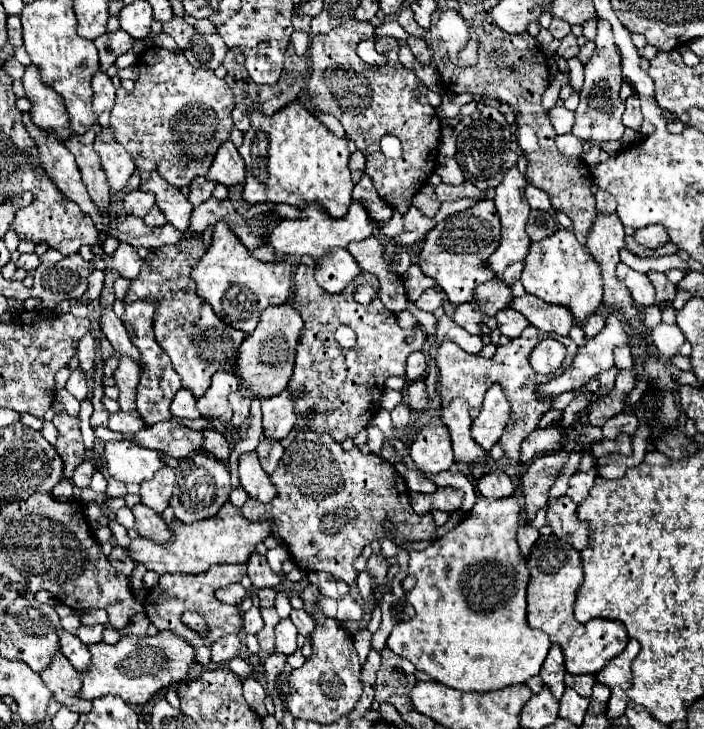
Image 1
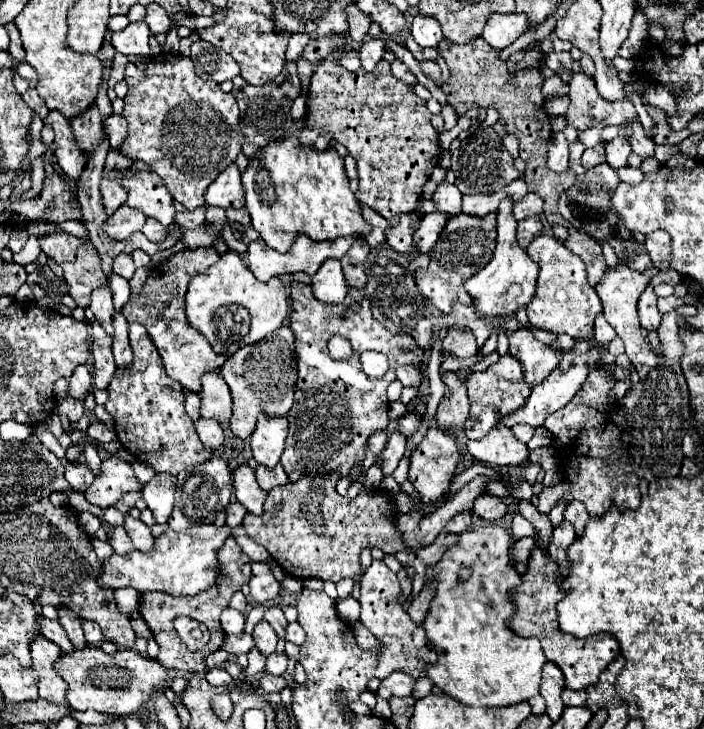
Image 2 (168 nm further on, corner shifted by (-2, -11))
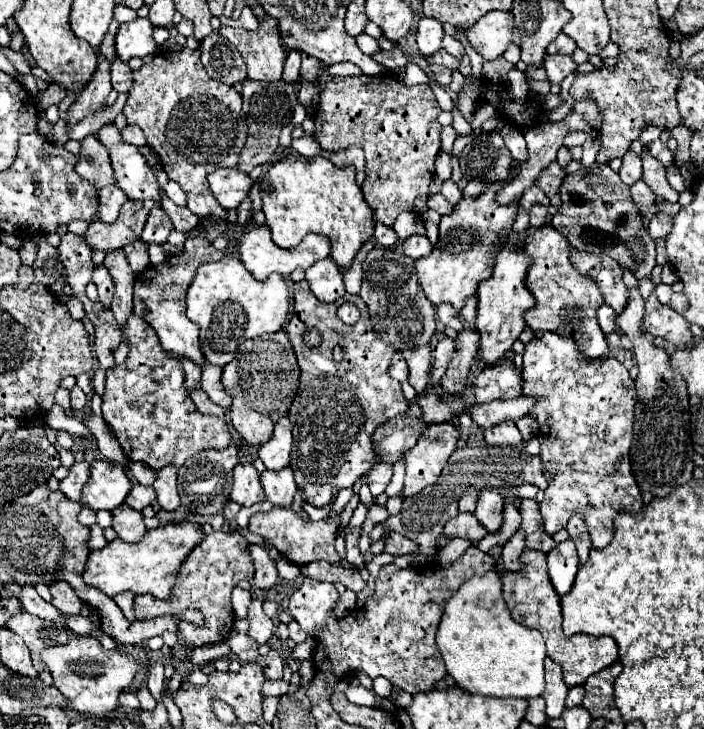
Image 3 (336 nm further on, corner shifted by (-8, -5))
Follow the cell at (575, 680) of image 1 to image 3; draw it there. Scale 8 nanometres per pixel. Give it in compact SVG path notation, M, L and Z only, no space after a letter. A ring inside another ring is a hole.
M583 685L571 687L571 689L569 689L569 695L567 695L565 705L567 705L567 707L577 707L577 705L581 705L583 697L585 697L585 689L583 689Z

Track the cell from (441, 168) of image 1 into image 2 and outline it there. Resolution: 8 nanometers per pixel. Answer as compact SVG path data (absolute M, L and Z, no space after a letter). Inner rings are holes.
M447 181L435 189L431 201L435 203L435 211L439 213L445 213L449 217L455 217L461 213L461 193L455 185Z

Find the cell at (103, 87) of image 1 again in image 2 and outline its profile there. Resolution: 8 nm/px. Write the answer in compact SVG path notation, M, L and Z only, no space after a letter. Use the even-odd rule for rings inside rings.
M111 115L107 121L105 121L105 129L109 133L109 145L111 149L119 149L127 137L127 123L121 115Z

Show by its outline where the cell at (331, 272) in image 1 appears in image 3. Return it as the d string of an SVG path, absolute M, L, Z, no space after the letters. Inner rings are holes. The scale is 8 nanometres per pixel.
M331 257L317 261L311 265L307 271L307 283L315 297L323 303L333 303L335 299L345 295L345 285L343 285L343 269L335 265Z

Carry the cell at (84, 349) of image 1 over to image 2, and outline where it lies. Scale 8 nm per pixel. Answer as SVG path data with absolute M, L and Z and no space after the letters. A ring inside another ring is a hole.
M81 365L77 367L77 371L69 377L69 389L67 389L67 395L73 397L73 399L85 399L87 393L91 391L91 373L89 373L89 367L87 365Z

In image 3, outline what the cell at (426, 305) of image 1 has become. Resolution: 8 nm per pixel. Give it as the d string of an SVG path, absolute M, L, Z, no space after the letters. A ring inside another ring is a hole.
M431 343L419 345L413 351L401 351L401 353L409 363L409 383L413 385L417 395L423 395L431 373L431 353L433 353Z

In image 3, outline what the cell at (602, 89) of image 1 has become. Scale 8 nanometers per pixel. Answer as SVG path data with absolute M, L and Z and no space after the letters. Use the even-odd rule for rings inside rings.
M631 149L625 153L625 157L621 161L623 161L623 165L619 169L619 175L625 185L631 185L637 179L641 179L641 159Z

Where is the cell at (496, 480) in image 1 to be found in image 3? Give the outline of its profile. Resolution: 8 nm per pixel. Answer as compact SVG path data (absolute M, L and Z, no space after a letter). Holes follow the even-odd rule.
M481 489L475 515L487 527L489 533L495 533L501 529L503 505L505 505L505 499L497 489Z

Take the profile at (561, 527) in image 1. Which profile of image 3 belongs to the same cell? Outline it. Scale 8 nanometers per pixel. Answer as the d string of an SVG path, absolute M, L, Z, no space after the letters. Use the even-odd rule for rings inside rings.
M571 539L559 543L549 555L547 555L547 565L549 565L549 577L559 595L569 593L575 573L579 567L579 559L575 553L575 543Z

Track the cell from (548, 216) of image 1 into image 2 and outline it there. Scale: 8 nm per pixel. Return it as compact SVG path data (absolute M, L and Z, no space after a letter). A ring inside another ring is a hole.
M537 215L527 217L525 221L519 221L519 225L517 225L517 241L519 241L519 245L525 249L533 241L533 237L539 235L541 231L543 231L543 223L541 223L541 219Z

